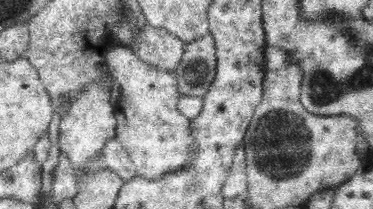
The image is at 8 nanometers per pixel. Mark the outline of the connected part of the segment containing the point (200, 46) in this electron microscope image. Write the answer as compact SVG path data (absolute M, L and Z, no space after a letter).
M211 32L186 44L180 65L175 71L182 96L205 98L216 77L216 53Z

